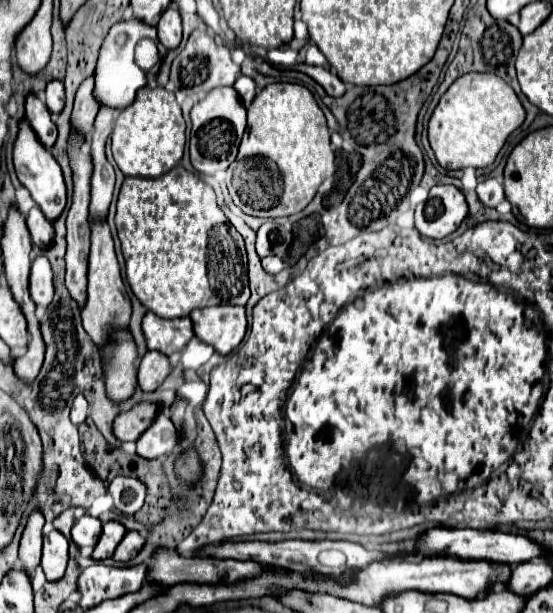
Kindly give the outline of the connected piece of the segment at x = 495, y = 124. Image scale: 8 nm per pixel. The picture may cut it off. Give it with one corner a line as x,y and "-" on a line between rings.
467,73
467,75
461,75
445,91
439,105
435,107
431,121
429,121
429,143
443,169
465,169
465,167
483,169
495,161
507,137
517,127
521,127
523,121
525,121
525,109
509,83
501,81
501,77
495,77
495,75
489,77
489,73

